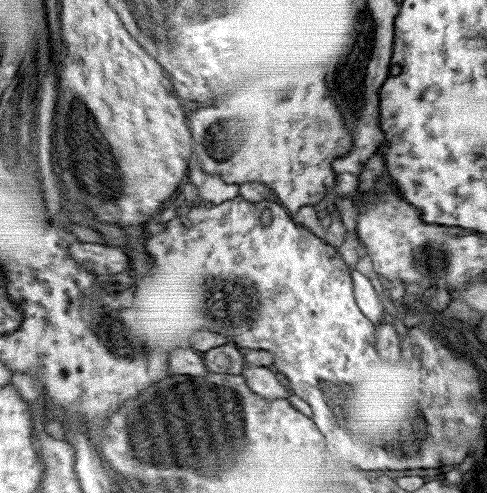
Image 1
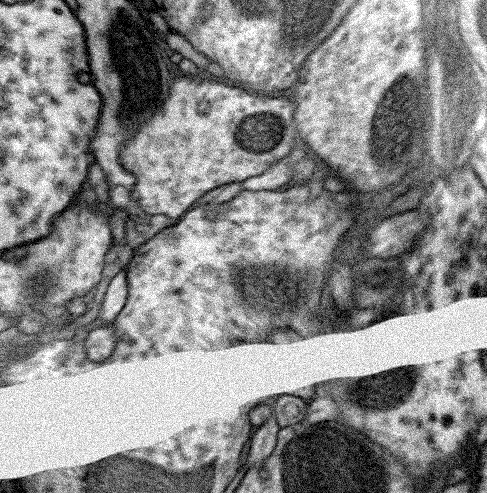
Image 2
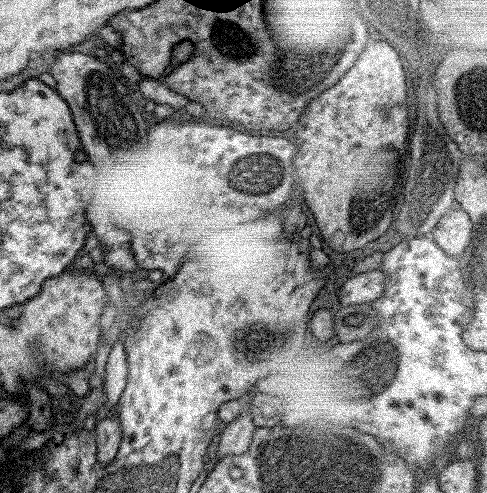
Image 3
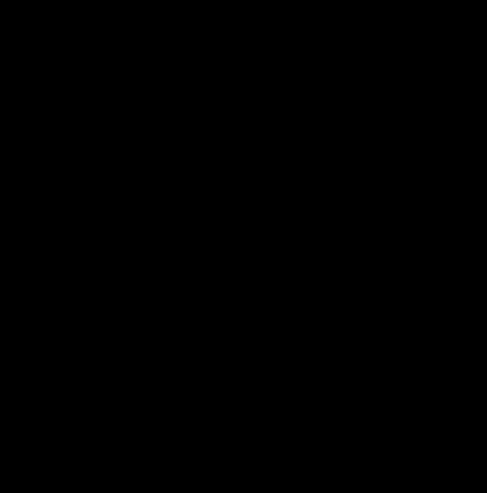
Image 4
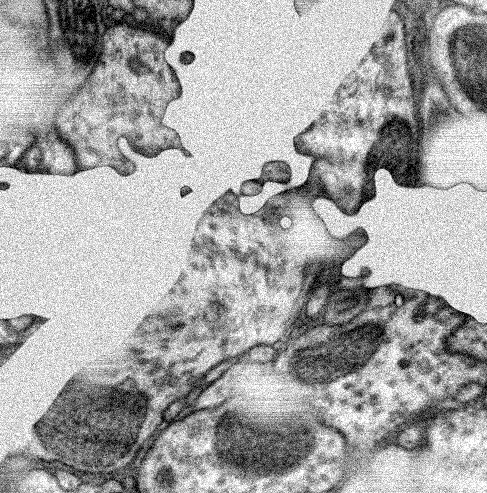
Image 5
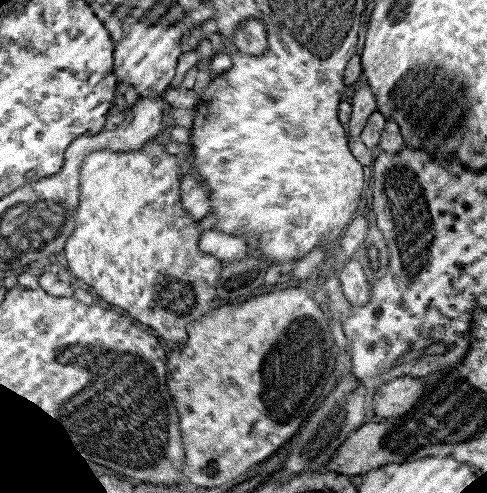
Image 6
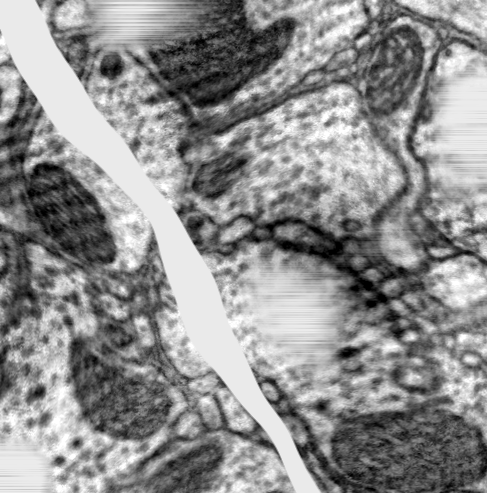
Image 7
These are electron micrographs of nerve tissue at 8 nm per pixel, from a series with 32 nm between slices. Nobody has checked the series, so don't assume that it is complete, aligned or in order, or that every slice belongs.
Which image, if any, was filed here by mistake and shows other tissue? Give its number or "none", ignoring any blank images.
none

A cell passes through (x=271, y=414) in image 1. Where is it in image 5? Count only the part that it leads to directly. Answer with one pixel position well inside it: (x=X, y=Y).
(x=207, y=478)

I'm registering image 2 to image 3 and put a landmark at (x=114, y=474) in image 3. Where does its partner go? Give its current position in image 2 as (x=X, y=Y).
(x=129, y=460)

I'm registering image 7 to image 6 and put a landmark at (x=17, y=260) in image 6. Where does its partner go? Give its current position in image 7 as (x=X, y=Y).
(x=382, y=44)

